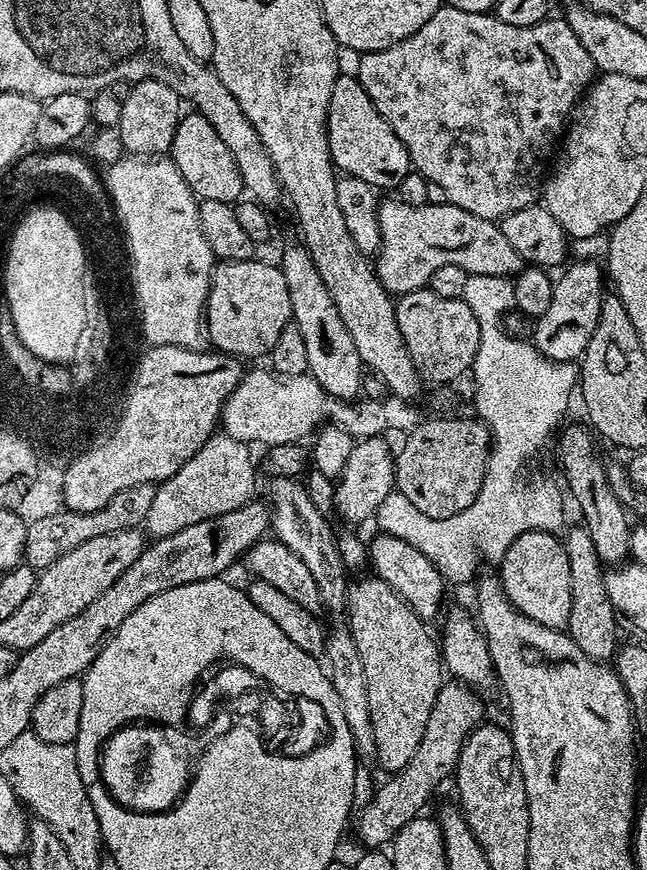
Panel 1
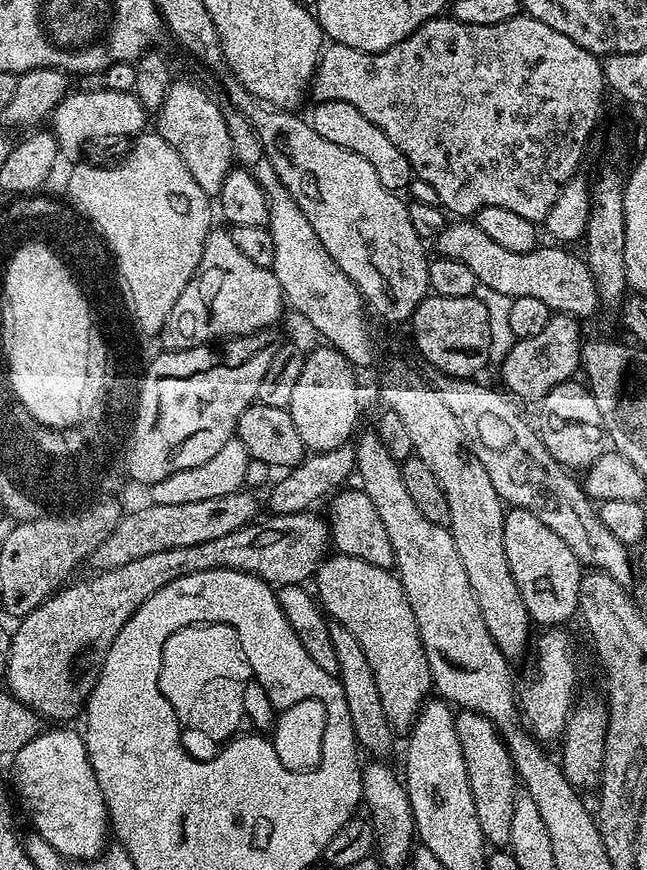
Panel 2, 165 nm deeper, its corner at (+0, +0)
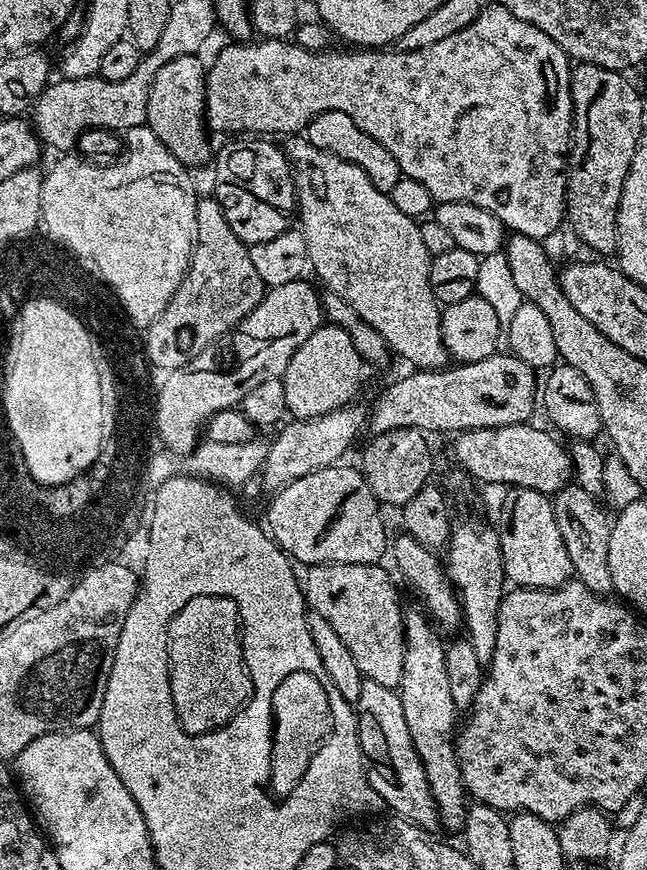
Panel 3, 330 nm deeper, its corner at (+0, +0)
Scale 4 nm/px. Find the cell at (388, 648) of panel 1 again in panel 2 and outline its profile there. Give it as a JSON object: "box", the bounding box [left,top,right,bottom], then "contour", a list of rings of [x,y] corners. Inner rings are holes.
{"box":[314,554,433,730],"contour":[[[332,554],[317,568],[315,584],[314,592],[320,607],[335,623],[346,626],[346,630],[362,642],[390,726],[394,730],[411,729],[433,686],[430,662],[426,662],[426,650],[418,634],[418,622],[414,622],[414,610],[410,610],[410,602],[406,602],[399,575],[370,562],[362,562],[362,558]]]}

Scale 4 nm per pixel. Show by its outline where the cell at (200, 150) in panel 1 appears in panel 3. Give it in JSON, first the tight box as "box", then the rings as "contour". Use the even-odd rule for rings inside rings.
{"box":[146,55,214,170],"contour":[[[199,55],[174,58],[174,62],[166,62],[162,66],[162,70],[158,70],[158,74],[150,86],[148,123],[146,125],[160,139],[162,146],[166,146],[166,150],[170,150],[170,154],[174,154],[174,158],[178,158],[178,162],[182,162],[192,170],[196,170],[199,164],[204,164],[207,160],[209,163],[214,156],[214,148],[208,145],[210,132],[206,127],[204,119],[204,77],[206,75],[206,64],[205,61],[202,62],[200,59]]]}

